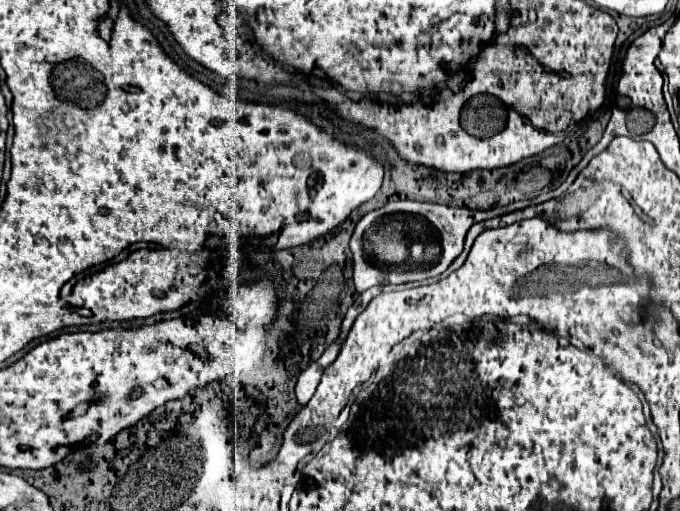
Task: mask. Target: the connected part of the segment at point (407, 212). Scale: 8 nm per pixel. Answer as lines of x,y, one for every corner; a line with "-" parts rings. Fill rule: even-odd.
391,201
367,215
355,227
351,237
351,251
353,251
353,281
359,293
367,291
373,285
387,285
387,283
409,283
409,281
423,281
427,277
439,277
455,257
463,251
465,235
475,221
491,219
499,215
497,209
489,211
473,211
467,207
447,207
437,203
419,203
419,201

